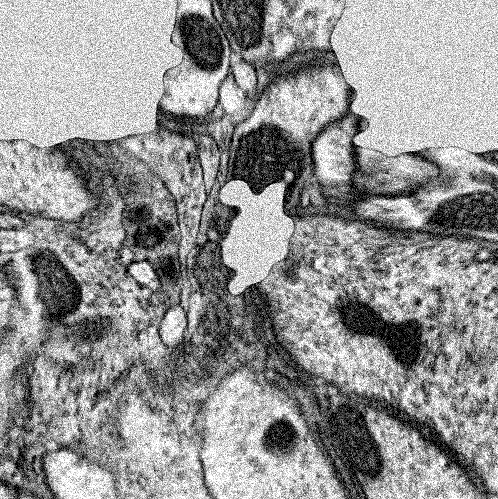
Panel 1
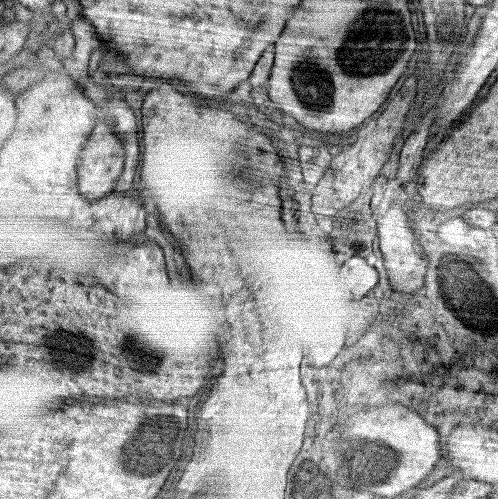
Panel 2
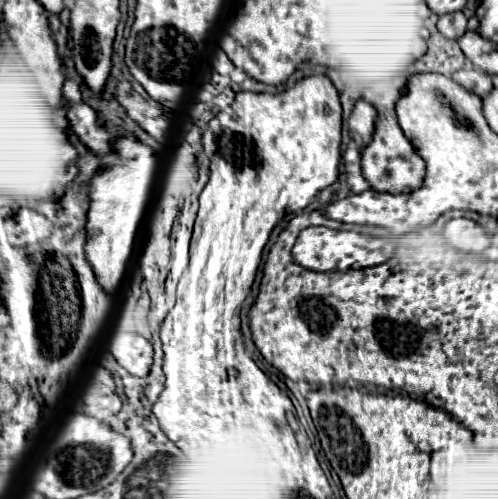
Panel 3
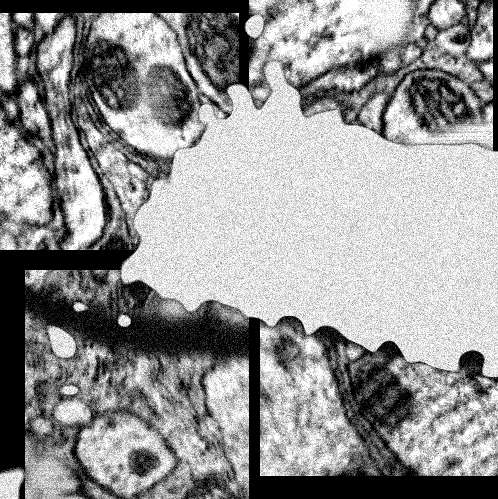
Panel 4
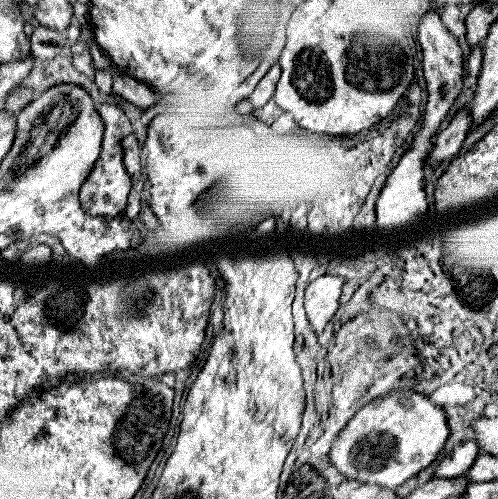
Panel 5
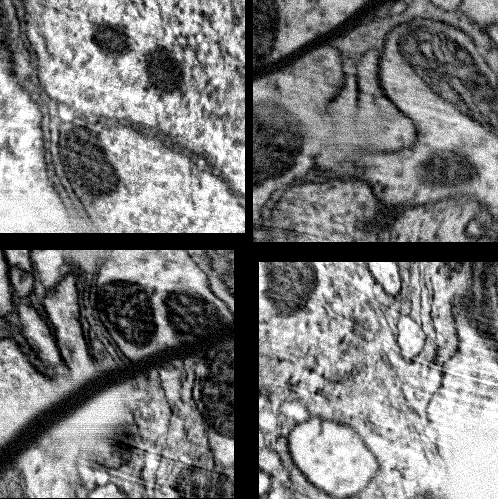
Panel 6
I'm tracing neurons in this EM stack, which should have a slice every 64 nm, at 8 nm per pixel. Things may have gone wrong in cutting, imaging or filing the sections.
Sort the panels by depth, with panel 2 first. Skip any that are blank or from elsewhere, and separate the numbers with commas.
2, 3, 5, 4, 6, 1

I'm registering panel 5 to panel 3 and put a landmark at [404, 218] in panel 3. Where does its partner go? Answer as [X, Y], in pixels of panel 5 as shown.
[87, 244]

